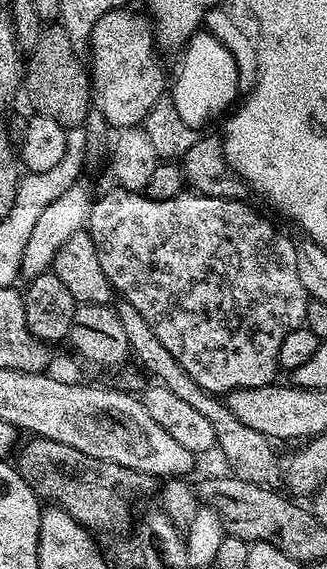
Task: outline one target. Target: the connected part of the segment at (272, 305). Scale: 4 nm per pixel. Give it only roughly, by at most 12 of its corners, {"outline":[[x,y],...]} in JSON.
{"outline":[[95,197],[113,289],[207,392],[266,387],[310,299],[243,199]]}

